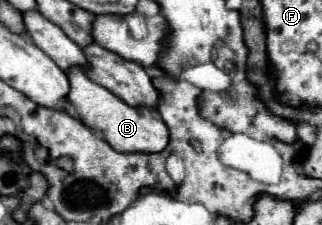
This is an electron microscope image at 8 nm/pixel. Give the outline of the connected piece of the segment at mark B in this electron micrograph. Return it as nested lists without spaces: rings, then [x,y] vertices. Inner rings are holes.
[[[71,68],[67,72],[69,76],[69,104],[79,112],[79,118],[85,126],[91,130],[97,130],[103,134],[103,138],[117,150],[117,152],[143,152],[143,154],[157,154],[163,152],[169,146],[169,128],[159,118],[155,110],[149,108],[133,108],[119,100],[115,94],[111,94],[101,84],[93,82],[83,70]]]

